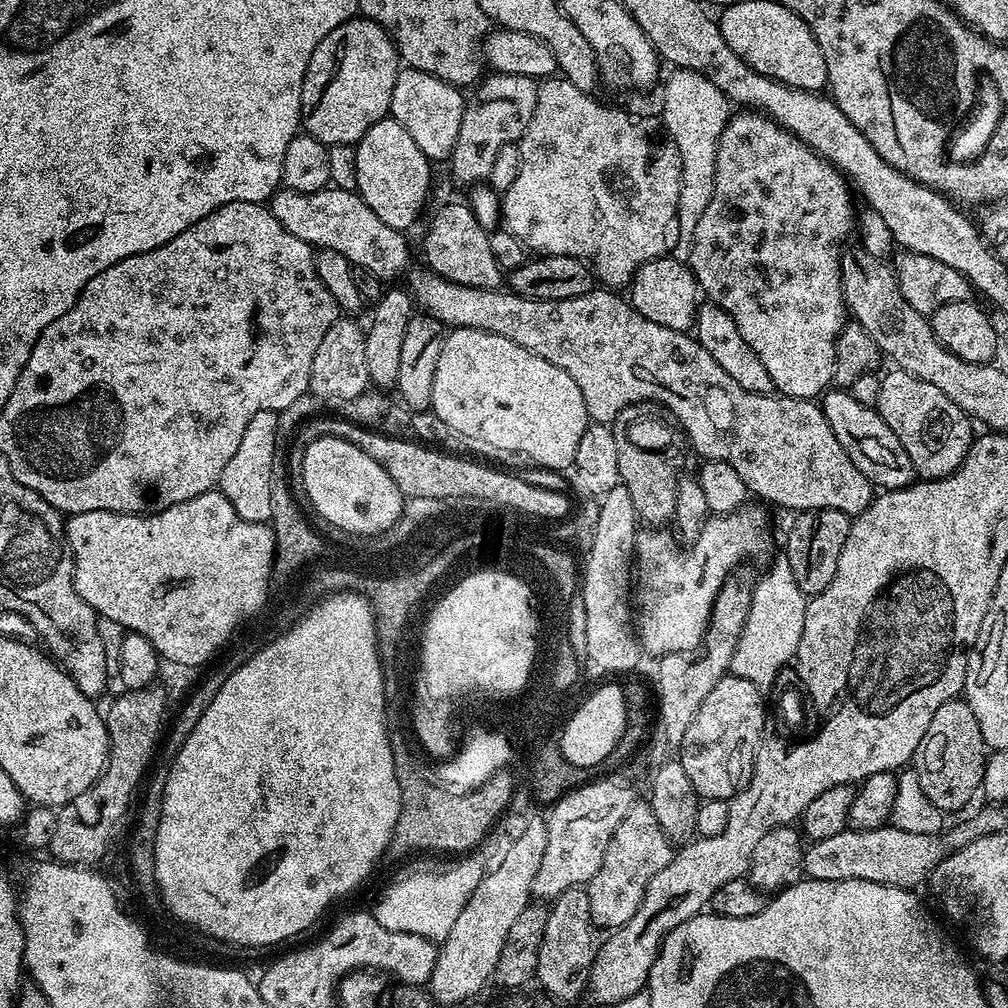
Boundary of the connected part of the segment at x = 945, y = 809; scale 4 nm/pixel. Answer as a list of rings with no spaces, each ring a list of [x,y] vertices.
[[[957,698],[938,706],[934,718],[930,718],[930,730],[926,730],[914,757],[914,771],[926,798],[941,812],[951,814],[978,796],[984,783],[984,761],[989,755],[974,710]]]

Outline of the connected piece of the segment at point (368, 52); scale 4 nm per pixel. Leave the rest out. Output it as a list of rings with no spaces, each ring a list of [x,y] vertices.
[[[353,18],[342,22],[342,26],[334,26],[322,42],[310,54],[310,66],[306,66],[306,74],[302,82],[302,98],[300,99],[300,123],[303,131],[324,144],[351,144],[361,140],[374,126],[374,122],[385,119],[392,111],[392,95],[394,82],[402,71],[400,55],[396,53],[393,42],[386,29],[373,20]]]

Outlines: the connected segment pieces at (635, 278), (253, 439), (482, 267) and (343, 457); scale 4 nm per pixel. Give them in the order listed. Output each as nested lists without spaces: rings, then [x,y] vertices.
[[[671,254],[660,256],[656,260],[646,262],[632,275],[632,283],[630,285],[630,303],[632,307],[638,310],[638,314],[642,314],[642,318],[650,318],[650,322],[658,322],[658,326],[666,326],[670,330],[678,330],[679,332],[688,332],[695,325],[696,309],[702,300],[700,285],[696,282],[696,275],[692,273],[688,264],[678,262]]]
[[[275,412],[254,414],[250,422],[246,422],[246,431],[242,433],[242,443],[238,446],[238,454],[226,462],[226,470],[222,470],[218,491],[234,506],[238,518],[246,522],[268,524],[272,519],[270,510],[270,482],[272,472],[278,467],[276,460],[276,439],[281,439],[280,417]]]
[[[444,204],[428,224],[428,237],[424,240],[424,260],[427,271],[438,274],[450,282],[471,288],[499,289],[502,284],[500,264],[492,249],[490,232],[479,224],[469,205]]]
[[[319,436],[310,442],[302,464],[302,482],[316,513],[353,537],[376,536],[394,526],[406,501],[394,486],[394,478],[370,454],[337,436]]]

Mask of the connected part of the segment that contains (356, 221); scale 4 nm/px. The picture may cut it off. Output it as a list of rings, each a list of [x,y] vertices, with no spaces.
[[[329,186],[306,193],[281,187],[272,195],[270,207],[274,218],[278,218],[278,222],[294,234],[294,238],[302,238],[316,250],[334,250],[342,254],[349,265],[366,266],[366,270],[378,274],[382,281],[392,282],[408,264],[408,240],[404,237],[407,235],[399,228],[386,226],[386,222],[382,222],[382,218],[366,206],[357,191]]]

